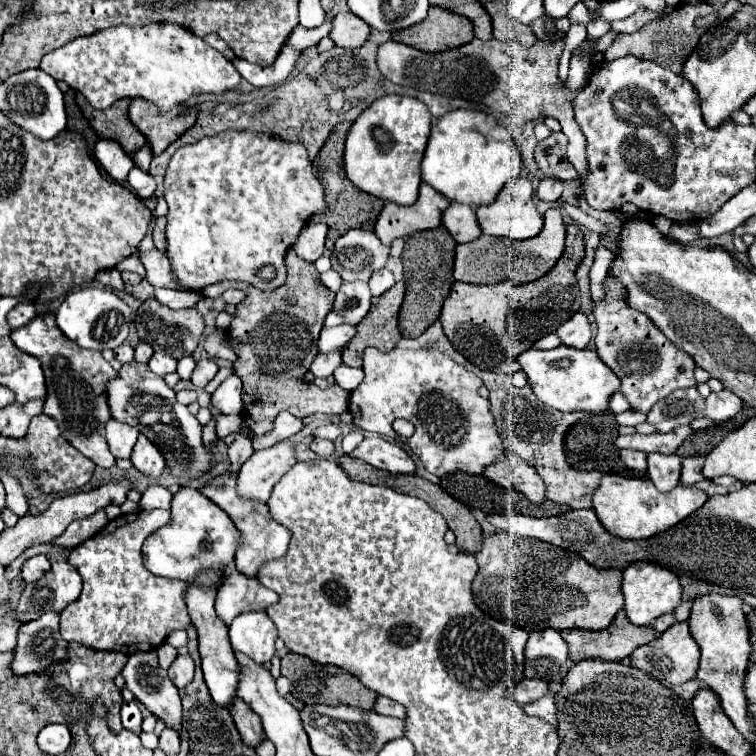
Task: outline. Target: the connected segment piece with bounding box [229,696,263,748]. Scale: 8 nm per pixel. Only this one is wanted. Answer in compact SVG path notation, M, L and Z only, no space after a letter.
M237 696L235 702L231 702L231 716L235 720L235 726L243 738L243 742L251 748L259 746L263 742L263 728L261 718Z

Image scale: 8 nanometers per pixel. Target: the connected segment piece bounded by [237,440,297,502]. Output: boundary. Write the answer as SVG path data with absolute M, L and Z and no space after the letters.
M281 440L271 448L253 452L239 472L237 492L245 498L267 502L279 478L297 462L295 444Z

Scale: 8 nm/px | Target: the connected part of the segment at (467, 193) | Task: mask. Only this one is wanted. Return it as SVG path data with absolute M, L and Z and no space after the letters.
M459 108L433 122L421 164L421 178L451 202L477 208L491 204L507 182L519 178L521 168L519 148L503 124L485 112Z

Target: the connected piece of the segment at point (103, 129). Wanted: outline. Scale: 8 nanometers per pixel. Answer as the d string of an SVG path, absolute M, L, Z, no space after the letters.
M77 94L77 104L85 118L91 122L91 126L97 130L99 138L111 138L117 140L127 154L133 154L137 148L145 144L145 136L129 122L129 104L131 98L119 100L107 110L95 110L83 94Z

